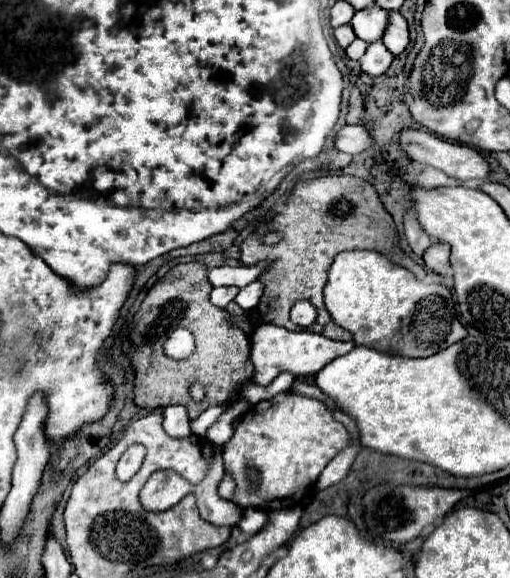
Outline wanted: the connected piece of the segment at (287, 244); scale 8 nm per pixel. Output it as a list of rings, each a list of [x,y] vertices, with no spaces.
[[[325,176],[311,182],[299,182],[291,192],[283,212],[275,216],[271,230],[279,230],[283,234],[281,242],[265,244],[261,240],[265,234],[265,228],[255,230],[241,244],[241,262],[243,264],[255,264],[257,260],[273,262],[273,268],[269,268],[269,272],[261,276],[261,282],[265,284],[265,292],[261,296],[261,302],[255,308],[255,314],[264,323],[277,324],[287,330],[299,330],[295,324],[289,322],[289,310],[297,300],[305,298],[319,310],[319,320],[311,326],[311,332],[323,334],[333,340],[353,338],[347,330],[343,330],[331,320],[323,304],[327,270],[333,264],[335,256],[343,250],[377,250],[389,256],[391,262],[409,268],[419,280],[425,278],[427,274],[421,264],[417,264],[395,244],[399,236],[391,214],[383,208],[373,184],[357,176]]]

